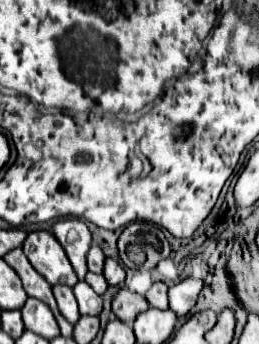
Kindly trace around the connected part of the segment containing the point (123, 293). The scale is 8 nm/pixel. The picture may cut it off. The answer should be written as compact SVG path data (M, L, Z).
M121 288L119 294L113 298L113 314L125 324L133 324L133 320L147 308L149 302L145 300L145 296L131 292L129 288Z

